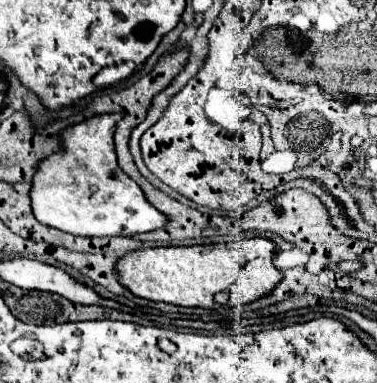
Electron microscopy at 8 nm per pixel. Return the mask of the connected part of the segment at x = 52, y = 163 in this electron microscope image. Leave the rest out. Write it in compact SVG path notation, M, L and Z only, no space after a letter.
M103 114L63 130L63 150L39 164L31 188L33 214L41 224L87 238L135 236L169 224L169 216L153 208L137 182L117 164L113 132L119 118L121 114Z

